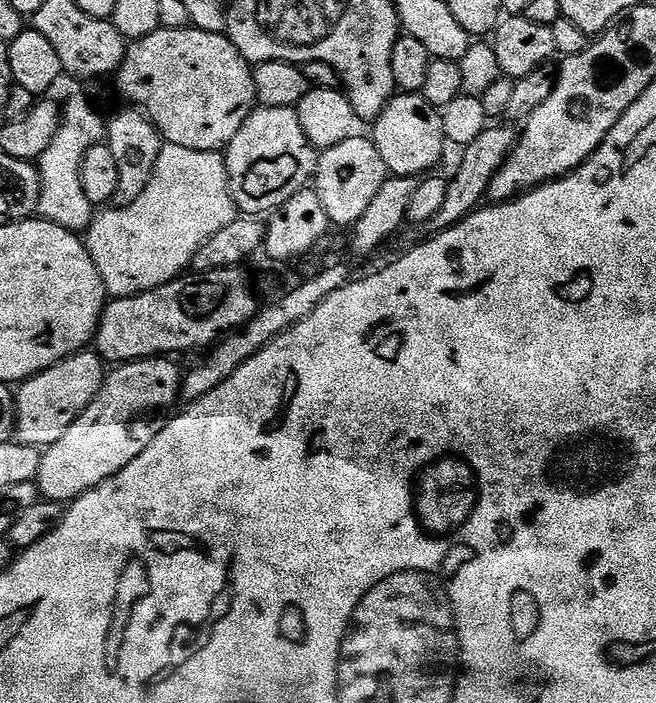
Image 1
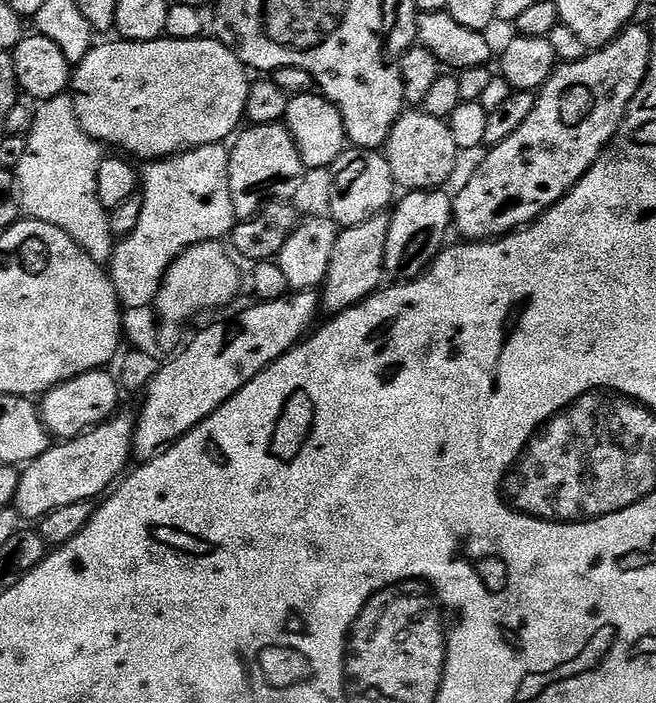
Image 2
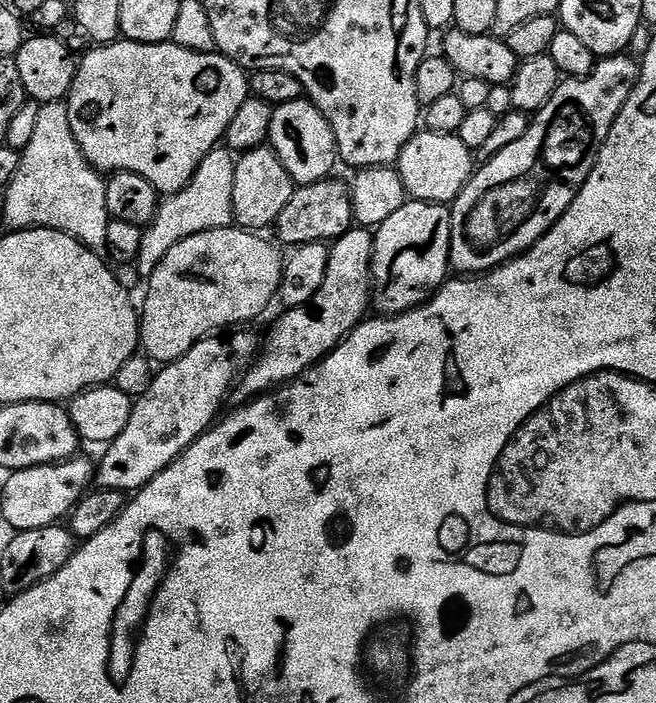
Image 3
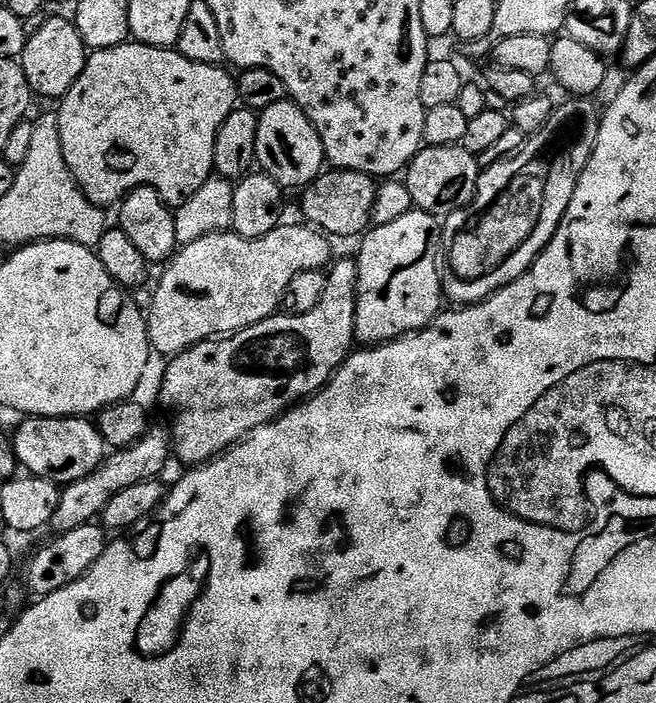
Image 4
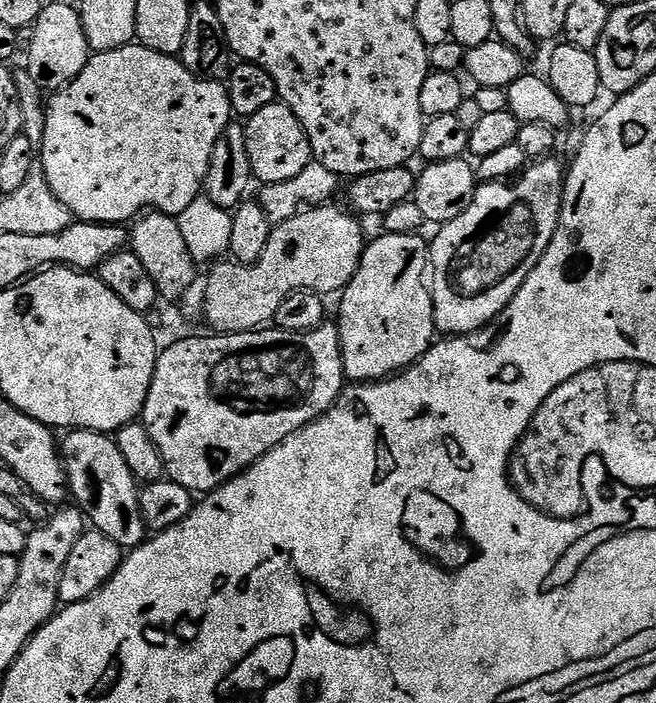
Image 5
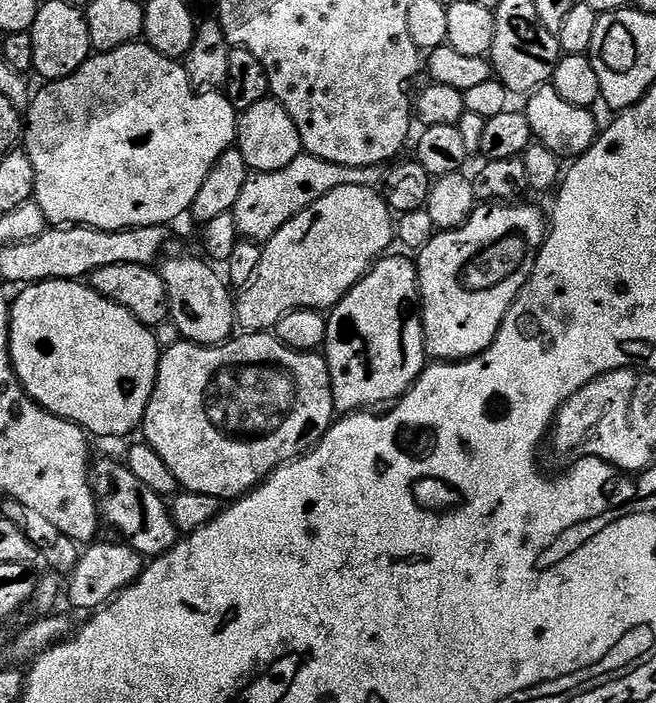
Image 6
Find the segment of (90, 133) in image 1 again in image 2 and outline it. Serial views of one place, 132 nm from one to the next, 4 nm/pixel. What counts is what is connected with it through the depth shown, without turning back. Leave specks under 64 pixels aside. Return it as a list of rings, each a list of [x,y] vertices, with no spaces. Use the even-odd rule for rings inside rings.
[[[71,95],[55,96],[43,101],[38,110],[38,118],[34,118],[34,126],[28,131],[26,137],[26,154],[22,162],[14,170],[16,190],[18,193],[18,208],[29,220],[46,222],[50,226],[58,226],[94,262],[107,265],[112,258],[114,237],[110,230],[110,212],[98,202],[98,166],[106,158],[105,149],[82,130],[82,122],[78,122],[76,101]]]

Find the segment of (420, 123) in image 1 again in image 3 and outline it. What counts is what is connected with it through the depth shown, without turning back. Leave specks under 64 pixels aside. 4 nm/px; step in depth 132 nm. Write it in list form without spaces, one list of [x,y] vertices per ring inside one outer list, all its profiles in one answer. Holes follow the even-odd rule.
[[[420,130],[406,142],[398,161],[398,171],[405,193],[411,199],[451,205],[472,177],[474,152],[460,141],[459,135]]]

